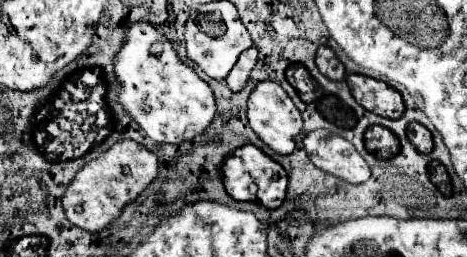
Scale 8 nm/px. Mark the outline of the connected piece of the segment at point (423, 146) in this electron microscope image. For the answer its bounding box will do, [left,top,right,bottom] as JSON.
[407,123,433,153]

